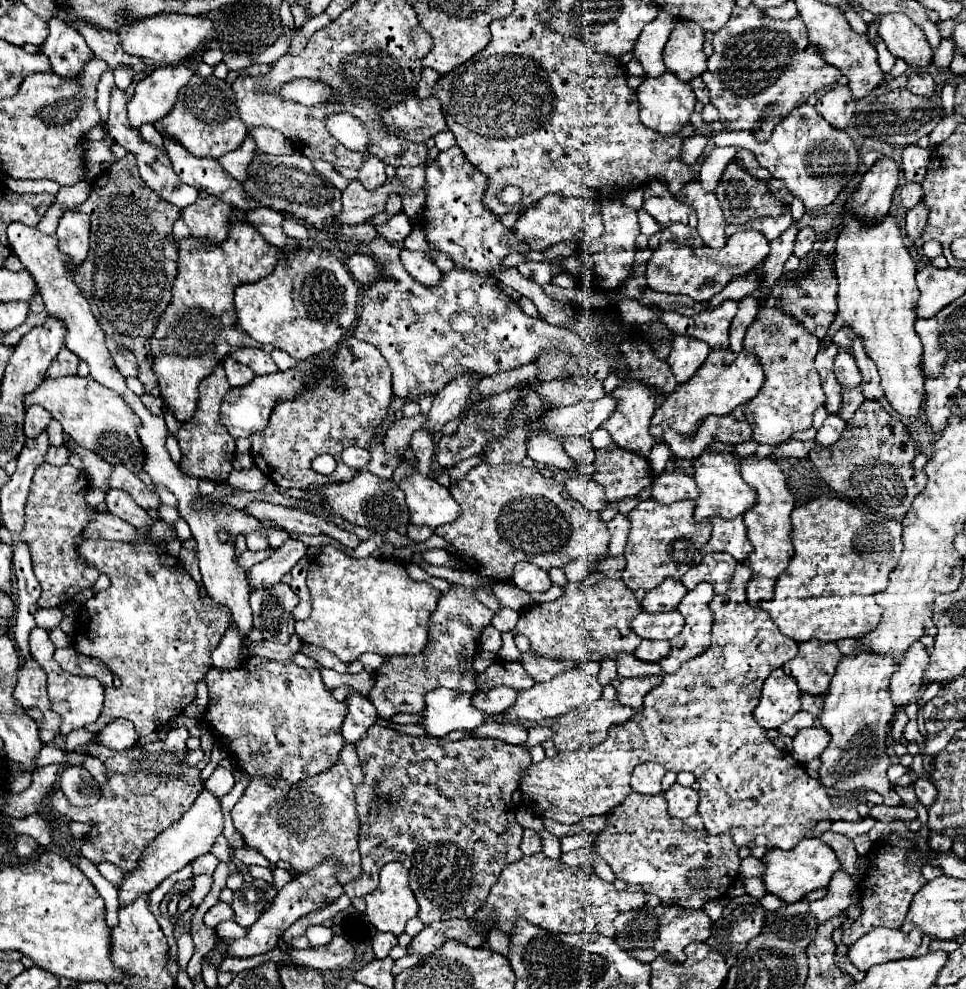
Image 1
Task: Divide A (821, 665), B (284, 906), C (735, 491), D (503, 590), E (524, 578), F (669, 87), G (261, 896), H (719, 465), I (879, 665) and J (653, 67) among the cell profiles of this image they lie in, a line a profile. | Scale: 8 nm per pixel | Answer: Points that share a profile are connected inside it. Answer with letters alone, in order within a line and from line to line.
A
B
C H
D
E
F
G
I
J

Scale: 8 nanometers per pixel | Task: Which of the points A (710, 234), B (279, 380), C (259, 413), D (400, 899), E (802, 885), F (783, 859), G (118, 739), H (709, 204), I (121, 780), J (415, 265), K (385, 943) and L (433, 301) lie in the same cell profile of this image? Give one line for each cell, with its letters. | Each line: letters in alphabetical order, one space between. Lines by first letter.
A H
B C
D
E F
G
I
J
K
L

